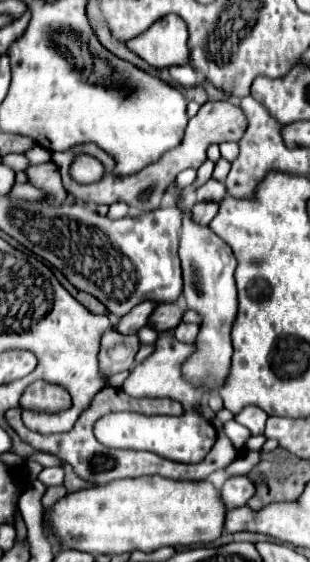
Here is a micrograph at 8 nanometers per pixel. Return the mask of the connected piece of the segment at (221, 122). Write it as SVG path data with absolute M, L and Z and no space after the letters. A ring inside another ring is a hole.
M208 101L200 107L200 111L192 117L185 129L185 134L180 145L166 152L158 161L156 167L146 167L144 171L138 171L134 175L126 175L126 177L116 177L112 173L106 173L98 183L92 185L80 185L70 177L70 165L74 161L74 157L78 155L78 147L70 149L70 151L62 151L62 153L52 153L52 161L58 165L60 173L62 173L62 183L64 189L80 199L84 199L86 203L96 203L96 205L112 205L118 201L128 203L130 207L136 207L140 211L154 211L160 207L162 195L166 191L166 187L174 181L174 177L183 170L193 168L198 169L207 159L206 151L211 144L220 144L225 141L240 141L240 137L244 135L248 127L248 119L242 113L240 107L234 107L228 101ZM142 193L150 193L146 199L142 199Z

